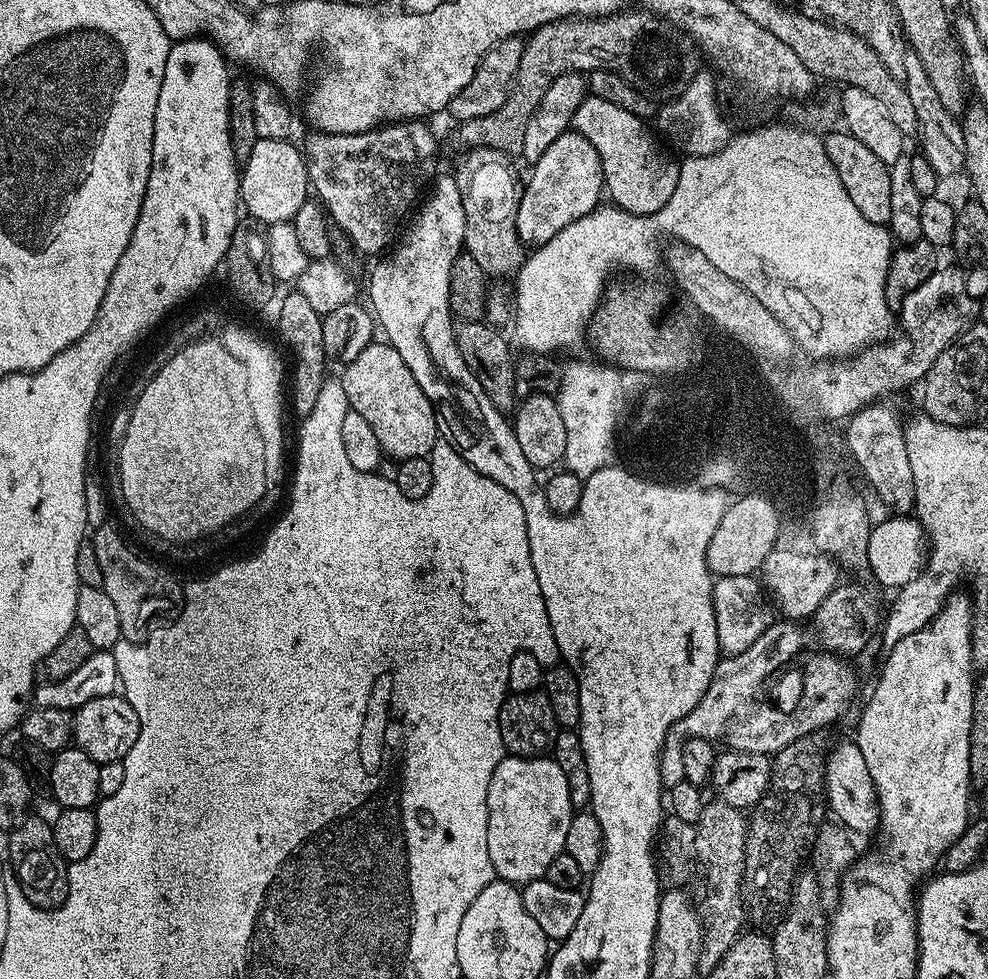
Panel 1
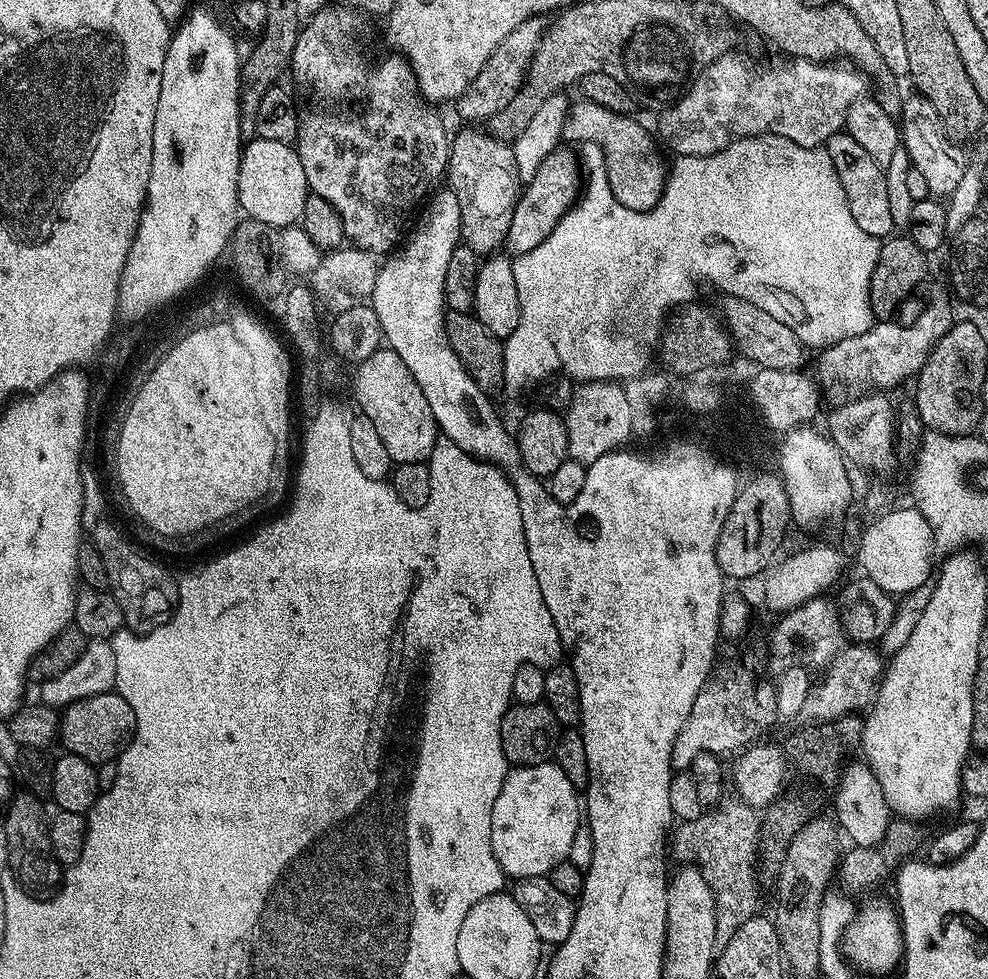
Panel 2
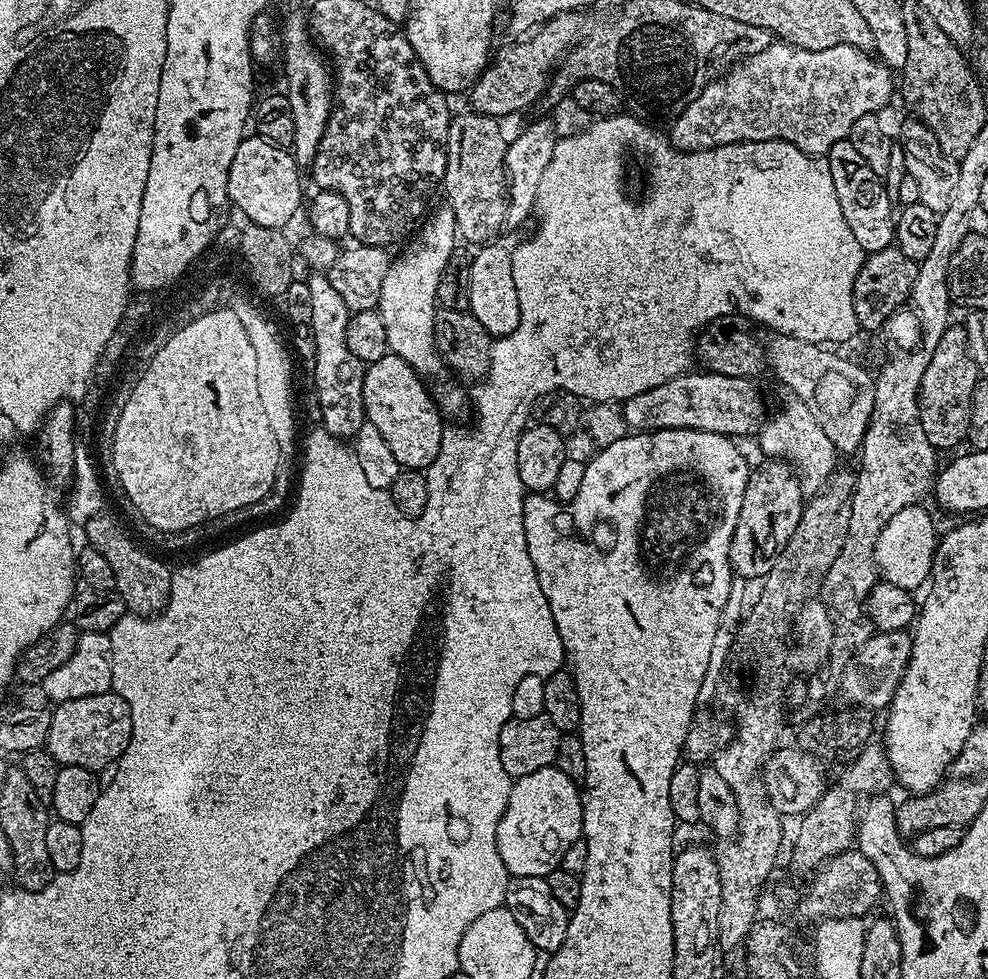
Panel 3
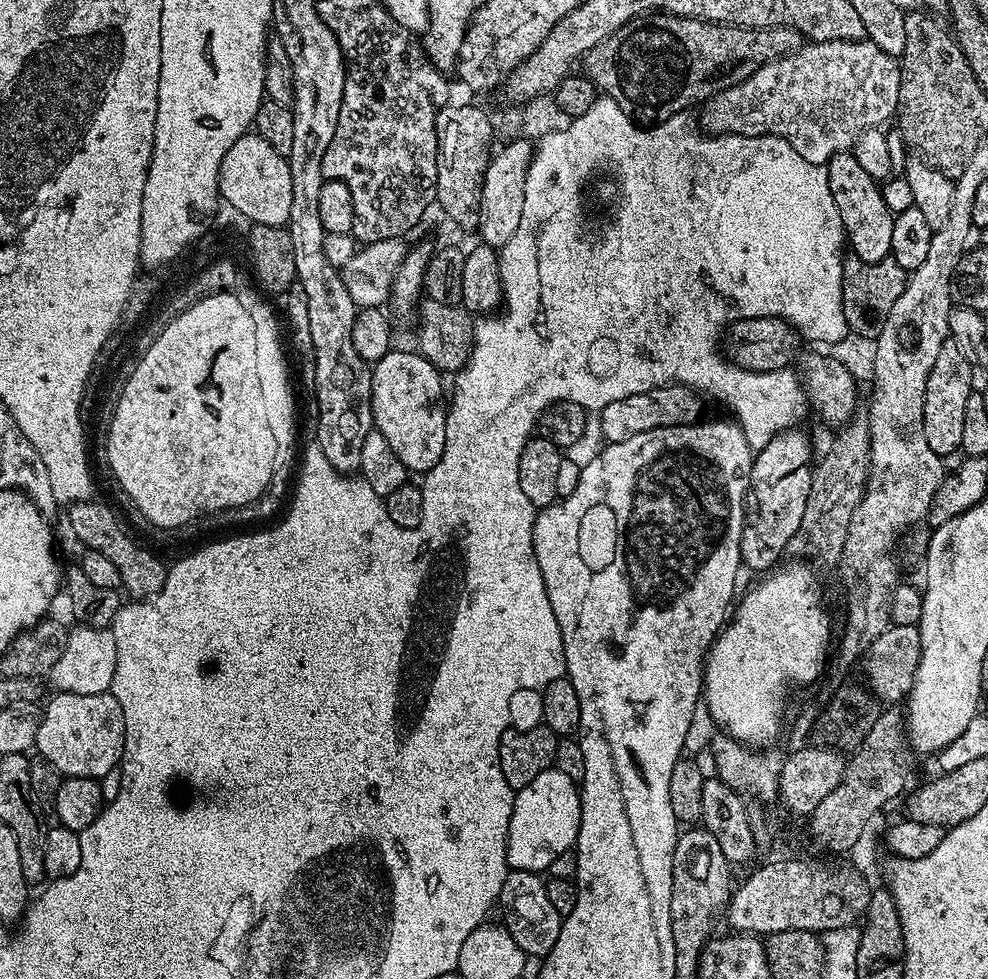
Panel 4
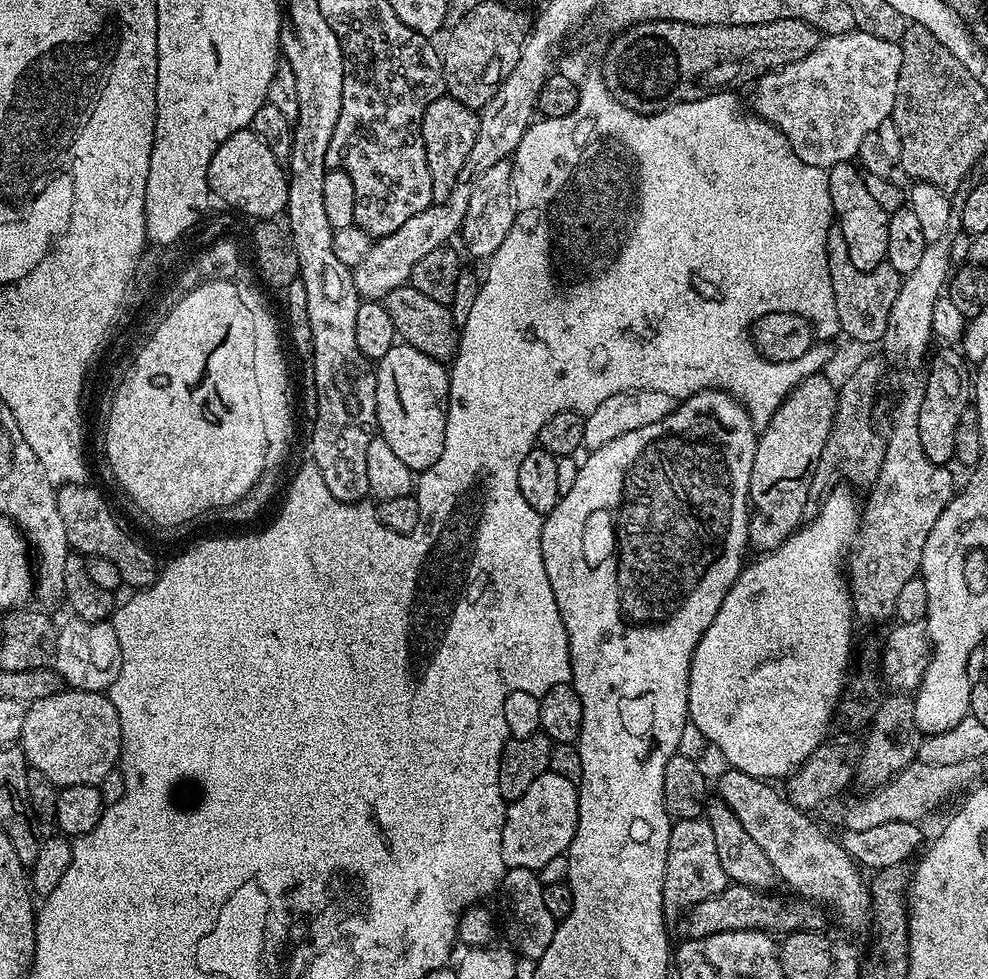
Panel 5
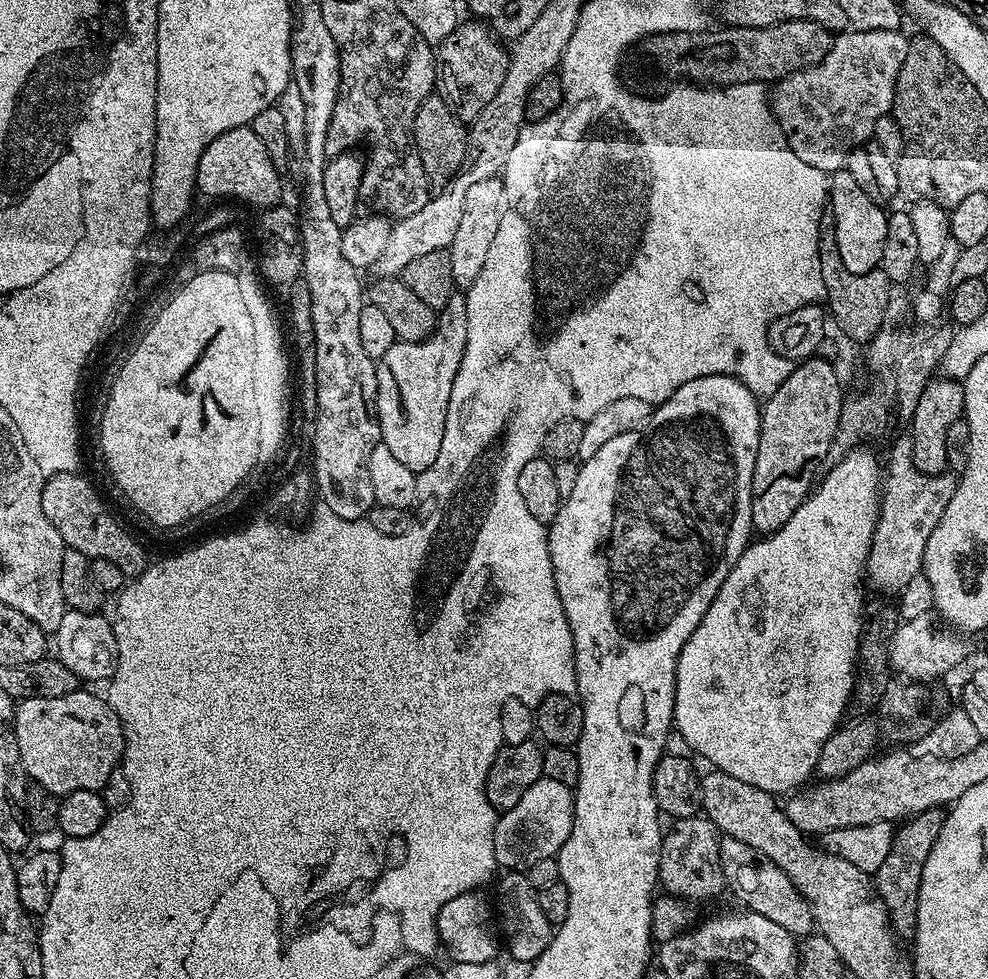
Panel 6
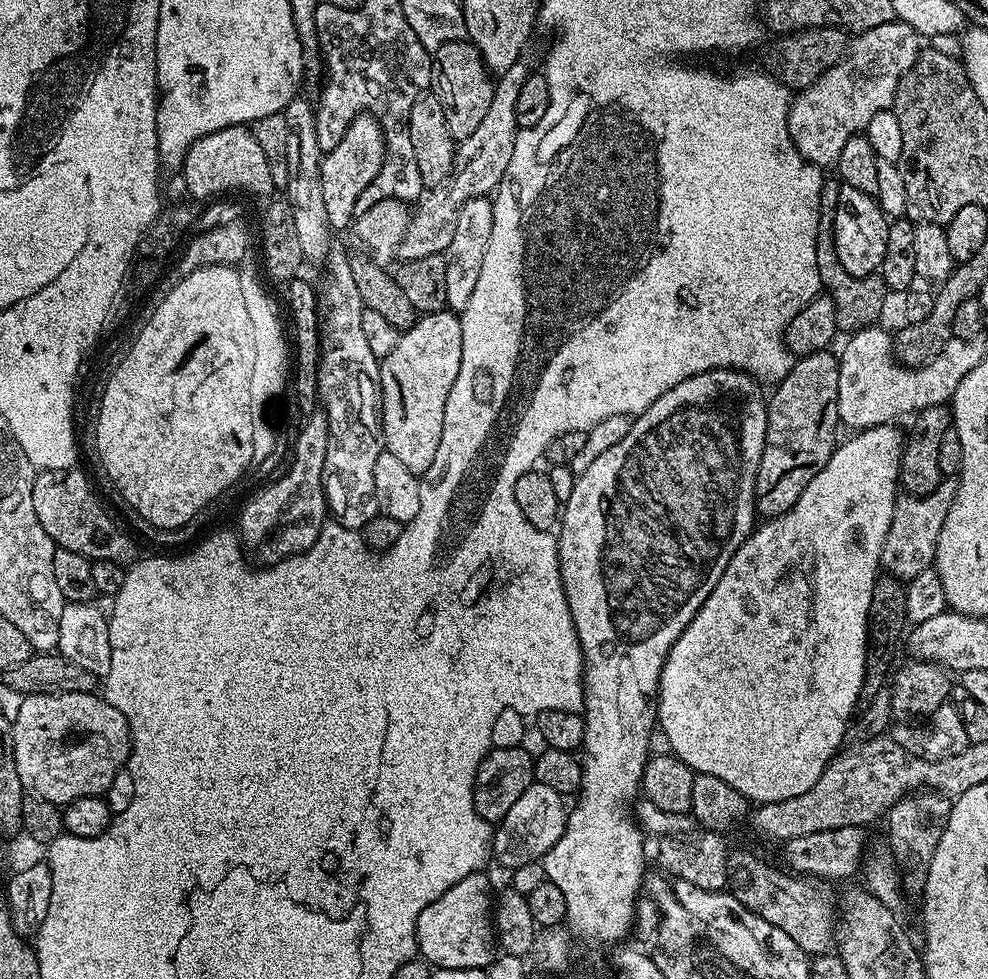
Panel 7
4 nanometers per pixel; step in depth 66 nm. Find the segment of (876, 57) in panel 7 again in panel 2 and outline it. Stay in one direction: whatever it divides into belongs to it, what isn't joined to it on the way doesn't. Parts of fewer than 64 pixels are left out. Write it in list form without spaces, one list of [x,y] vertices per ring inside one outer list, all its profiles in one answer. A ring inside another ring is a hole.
[[[729,54],[726,56],[719,56],[714,62],[710,64],[710,66],[704,68],[702,74],[696,77],[695,80],[692,81],[691,84],[688,86],[688,91],[684,93],[683,96],[680,97],[679,100],[676,101],[675,104],[669,104],[667,107],[663,109],[664,112],[660,116],[660,136],[659,139],[662,141],[664,139],[664,144],[666,147],[669,148],[670,151],[676,152],[675,155],[677,157],[681,156],[709,156],[710,154],[714,154],[718,150],[722,150],[727,146],[727,144],[731,144],[733,140],[741,140],[742,138],[746,138],[747,136],[781,136],[782,138],[790,138],[790,142],[798,142],[800,146],[806,146],[807,148],[819,148],[821,146],[827,145],[828,140],[834,135],[835,132],[841,131],[844,128],[844,123],[846,122],[846,114],[850,110],[850,106],[854,106],[854,102],[856,100],[865,99],[869,95],[870,92],[870,80],[869,77],[865,76],[863,72],[860,71],[859,67],[853,66],[851,63],[848,62],[817,62],[814,60],[798,60],[795,58],[780,58],[780,61],[777,64],[755,64],[752,60],[747,60],[744,56],[736,56],[737,54]]]

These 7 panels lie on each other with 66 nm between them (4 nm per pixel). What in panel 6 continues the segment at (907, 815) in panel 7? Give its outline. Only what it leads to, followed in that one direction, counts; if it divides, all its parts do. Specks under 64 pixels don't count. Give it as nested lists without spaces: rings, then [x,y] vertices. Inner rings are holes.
[[[931,808],[916,816],[909,816],[896,828],[896,837],[892,843],[890,854],[886,854],[886,862],[878,866],[874,873],[876,892],[888,911],[888,920],[897,937],[908,938],[916,935],[916,911],[918,910],[918,886],[922,880],[922,866],[926,866],[926,858],[930,854],[930,846],[938,838],[944,825],[946,812],[944,808]]]

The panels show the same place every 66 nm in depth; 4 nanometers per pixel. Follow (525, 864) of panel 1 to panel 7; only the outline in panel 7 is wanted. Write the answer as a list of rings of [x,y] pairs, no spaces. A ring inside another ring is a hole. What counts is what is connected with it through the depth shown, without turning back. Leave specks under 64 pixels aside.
[[[533,781],[532,785],[514,802],[510,811],[497,823],[492,837],[492,856],[506,870],[525,865],[526,862],[541,861],[551,846],[565,832],[568,808],[565,797],[550,786]]]

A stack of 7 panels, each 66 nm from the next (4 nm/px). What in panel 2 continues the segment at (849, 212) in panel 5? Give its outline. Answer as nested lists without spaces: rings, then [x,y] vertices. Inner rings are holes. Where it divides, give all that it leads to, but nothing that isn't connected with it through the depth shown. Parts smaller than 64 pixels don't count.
[[[846,130],[835,132],[828,140],[826,150],[834,162],[834,170],[838,170],[838,182],[842,182],[842,190],[846,190],[846,202],[850,206],[850,214],[854,214],[854,222],[866,230],[866,234],[877,238],[888,238],[893,235],[894,225],[890,216],[889,195],[886,194],[885,169],[866,149],[854,142]]]

